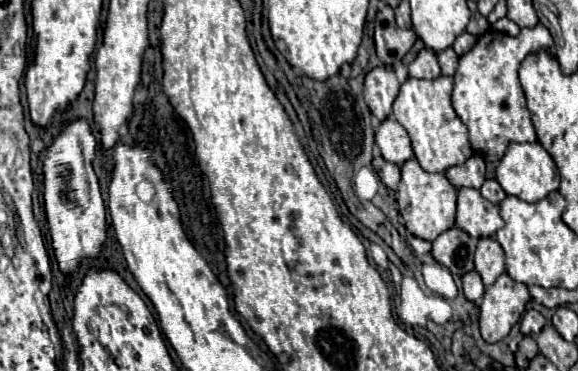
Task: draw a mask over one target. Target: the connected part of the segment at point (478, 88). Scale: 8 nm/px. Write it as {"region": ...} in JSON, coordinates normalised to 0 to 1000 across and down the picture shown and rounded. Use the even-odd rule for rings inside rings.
{"region":[[[931,59],[924,75],[903,75],[889,102],[858,81],[841,81],[820,129],[796,151],[796,178],[785,199],[782,286],[813,356],[813,394],[824,415],[837,410],[841,431],[865,431],[882,383],[927,377],[910,264],[896,221],[896,178],[913,146],[934,129],[952,129],[958,140],[948,75]]]}

